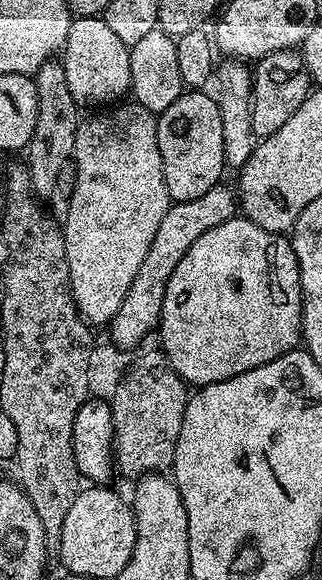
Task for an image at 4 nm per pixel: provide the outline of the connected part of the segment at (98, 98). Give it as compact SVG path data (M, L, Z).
M78 16L72 20L61 52L61 64L67 88L78 108L99 109L122 100L130 92L130 48L100 16Z

